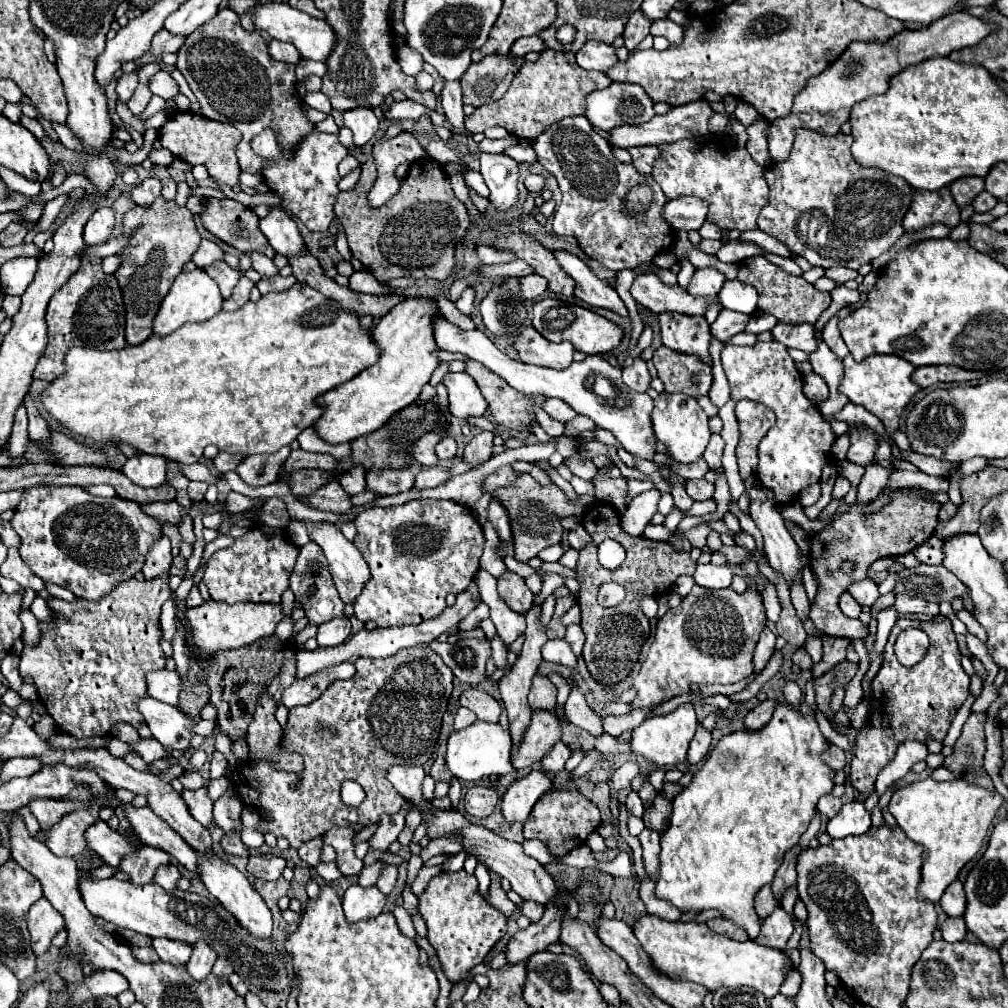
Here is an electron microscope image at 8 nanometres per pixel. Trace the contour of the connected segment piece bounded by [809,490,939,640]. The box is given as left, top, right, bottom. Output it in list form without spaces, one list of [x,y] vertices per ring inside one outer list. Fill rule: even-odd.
[[[891,490],[891,492],[895,492],[895,498],[887,506],[883,506],[877,514],[865,516],[863,512],[865,512],[867,504],[855,504],[849,512],[837,516],[823,532],[811,536],[809,562],[817,576],[819,590],[811,604],[809,618],[813,620],[815,628],[821,630],[823,634],[849,638],[849,640],[865,638],[869,634],[865,624],[861,624],[859,620],[847,618],[847,616],[839,616],[839,604],[837,604],[839,596],[847,590],[851,580],[863,580],[865,570],[875,560],[891,558],[891,556],[899,556],[899,554],[907,554],[907,552],[915,550],[921,542],[925,542],[929,536],[933,536],[933,530],[939,524],[939,518],[937,518],[939,504],[917,498],[909,490]],[[845,560],[853,562],[851,572],[841,570],[841,564]]]

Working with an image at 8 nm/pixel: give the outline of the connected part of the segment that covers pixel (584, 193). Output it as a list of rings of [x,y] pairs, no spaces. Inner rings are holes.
[[[571,116],[555,122],[535,138],[533,148],[539,156],[539,164],[557,178],[563,192],[563,200],[553,214],[553,232],[577,238],[581,250],[589,258],[619,272],[623,268],[635,268],[651,262],[657,252],[673,244],[675,234],[663,218],[667,196],[661,186],[651,174],[641,174],[633,164],[619,162],[613,156],[609,142],[591,128],[585,116]],[[635,184],[651,184],[655,192],[655,204],[647,214],[637,216],[637,222],[621,212],[625,194]]]

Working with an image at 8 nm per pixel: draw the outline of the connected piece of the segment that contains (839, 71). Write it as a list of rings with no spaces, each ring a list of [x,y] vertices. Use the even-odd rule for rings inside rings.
[[[957,12],[945,18],[935,20],[933,24],[921,28],[921,30],[903,30],[899,36],[889,38],[887,42],[853,42],[847,46],[847,52],[843,52],[833,64],[829,64],[821,74],[811,76],[801,92],[795,94],[791,116],[777,118],[769,122],[767,128],[767,142],[769,152],[775,162],[787,160],[795,130],[807,128],[821,132],[825,136],[839,134],[841,126],[849,120],[853,104],[867,100],[869,96],[885,94],[889,88],[889,80],[905,70],[907,66],[919,64],[929,58],[947,56],[953,50],[961,50],[973,44],[979,44],[989,32],[993,30],[993,24],[983,22],[981,18],[969,16],[967,12]]]

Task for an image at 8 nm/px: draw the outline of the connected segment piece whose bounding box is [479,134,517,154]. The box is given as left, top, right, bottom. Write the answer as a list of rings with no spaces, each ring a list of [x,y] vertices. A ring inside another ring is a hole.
[[[505,136],[505,138],[501,138],[501,140],[489,140],[489,138],[485,138],[483,142],[479,142],[479,150],[481,152],[505,152],[509,146],[515,146],[517,144],[517,138],[515,136]]]

